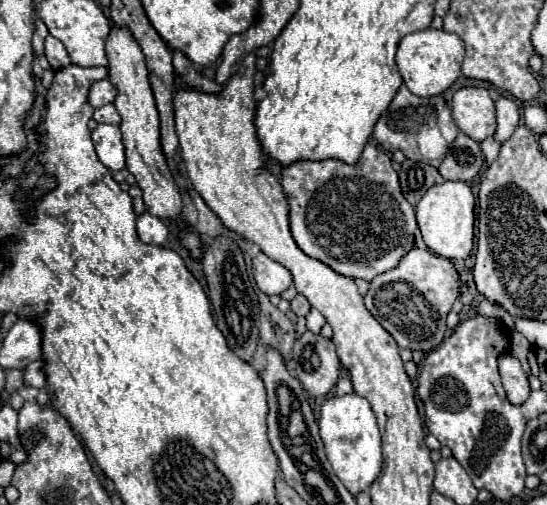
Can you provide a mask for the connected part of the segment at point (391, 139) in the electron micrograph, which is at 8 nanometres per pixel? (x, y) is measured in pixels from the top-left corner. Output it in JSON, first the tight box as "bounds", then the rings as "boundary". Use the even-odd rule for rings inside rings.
{"bounds":[374,86,458,162],"boundary":[[[400,86],[398,94],[394,96],[392,104],[388,106],[388,110],[380,116],[380,120],[376,122],[374,126],[374,138],[378,140],[378,144],[388,150],[388,152],[394,152],[394,150],[402,150],[406,158],[410,160],[418,160],[422,162],[424,156],[420,154],[418,146],[416,146],[416,130],[422,126],[422,124],[436,124],[438,128],[442,128],[442,134],[448,142],[454,142],[456,134],[458,134],[458,126],[454,124],[452,116],[450,116],[450,108],[446,104],[446,100],[442,96],[432,96],[432,98],[420,98],[420,96],[414,96],[406,86]]]}

